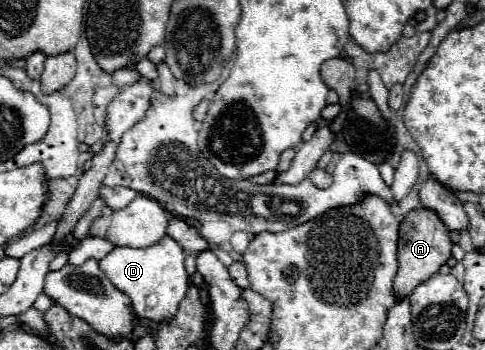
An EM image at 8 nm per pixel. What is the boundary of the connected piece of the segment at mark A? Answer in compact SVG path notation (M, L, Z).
M418 208L404 216L400 224L400 240L398 240L398 272L394 278L394 294L396 300L410 296L410 292L420 284L426 282L432 274L438 272L438 268L450 258L450 236L446 226L440 222L436 212Z

